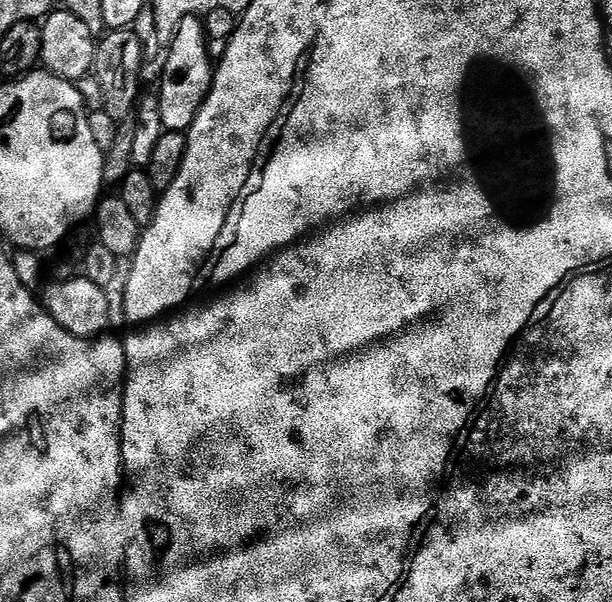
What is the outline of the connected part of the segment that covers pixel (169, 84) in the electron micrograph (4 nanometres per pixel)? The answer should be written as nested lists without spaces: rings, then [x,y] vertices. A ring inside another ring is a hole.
[[[199,15],[182,18],[166,52],[168,57],[164,60],[164,77],[158,89],[162,122],[169,132],[187,133],[196,120],[198,110],[204,105],[204,99],[208,97],[214,75],[214,61],[208,52],[203,19]]]

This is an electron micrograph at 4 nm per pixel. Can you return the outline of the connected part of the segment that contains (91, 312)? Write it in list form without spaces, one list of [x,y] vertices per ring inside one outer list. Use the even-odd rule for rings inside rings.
[[[20,250],[15,255],[11,261],[18,274],[18,282],[32,291],[32,295],[44,305],[50,318],[54,318],[62,330],[85,338],[96,338],[109,331],[109,303],[105,288],[95,285],[83,274],[77,274],[73,280],[53,280],[46,275],[45,265],[37,253]]]

